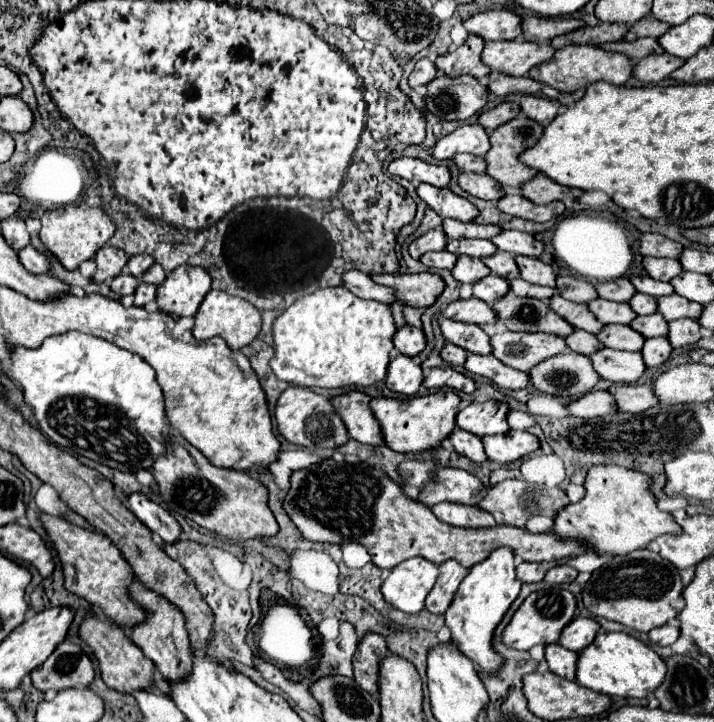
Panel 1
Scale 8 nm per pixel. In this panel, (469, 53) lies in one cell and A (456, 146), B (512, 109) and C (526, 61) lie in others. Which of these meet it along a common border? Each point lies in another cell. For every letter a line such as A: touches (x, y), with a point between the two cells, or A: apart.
A: apart
B: apart
C: touches (481, 58)

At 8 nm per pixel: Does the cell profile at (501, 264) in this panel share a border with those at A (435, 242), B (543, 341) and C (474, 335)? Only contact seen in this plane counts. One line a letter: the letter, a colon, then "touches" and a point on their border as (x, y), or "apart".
A: apart
B: apart
C: apart

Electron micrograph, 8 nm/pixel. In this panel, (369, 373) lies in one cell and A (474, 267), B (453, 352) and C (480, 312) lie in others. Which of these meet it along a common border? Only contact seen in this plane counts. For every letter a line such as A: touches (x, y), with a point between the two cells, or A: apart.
A: apart
B: apart
C: apart

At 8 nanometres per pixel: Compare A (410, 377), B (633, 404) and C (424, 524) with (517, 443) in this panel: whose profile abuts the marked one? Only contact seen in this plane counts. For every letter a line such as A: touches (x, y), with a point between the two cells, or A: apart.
A: apart
B: apart
C: apart

